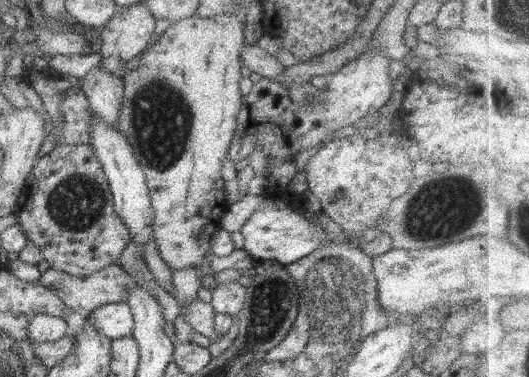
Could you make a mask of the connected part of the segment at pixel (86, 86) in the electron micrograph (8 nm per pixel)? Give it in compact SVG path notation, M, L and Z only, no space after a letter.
M95 66L81 80L81 88L90 104L90 109L99 121L118 127L119 109L123 98L123 80L115 73Z

